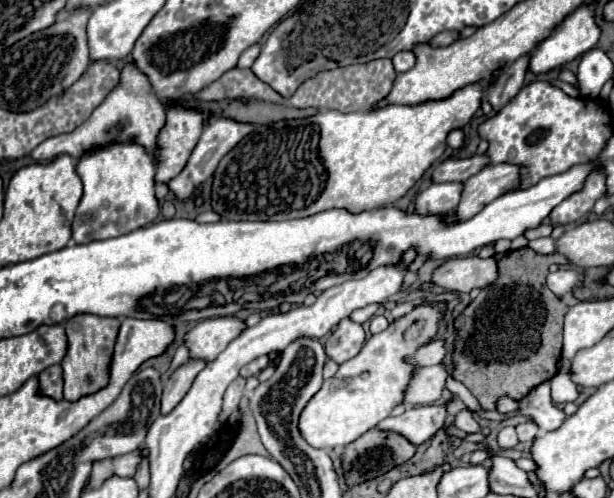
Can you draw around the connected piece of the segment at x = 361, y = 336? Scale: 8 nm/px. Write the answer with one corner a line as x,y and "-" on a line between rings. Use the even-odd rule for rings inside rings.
347,318
347,320
341,320
341,324
337,324
337,328
331,332
325,344
325,352
331,360
335,360
337,364
343,364
353,356
357,356
363,342
365,342
365,332
361,324

